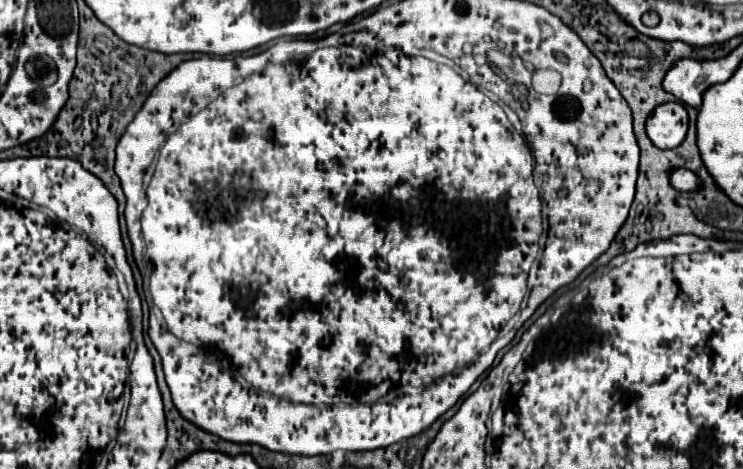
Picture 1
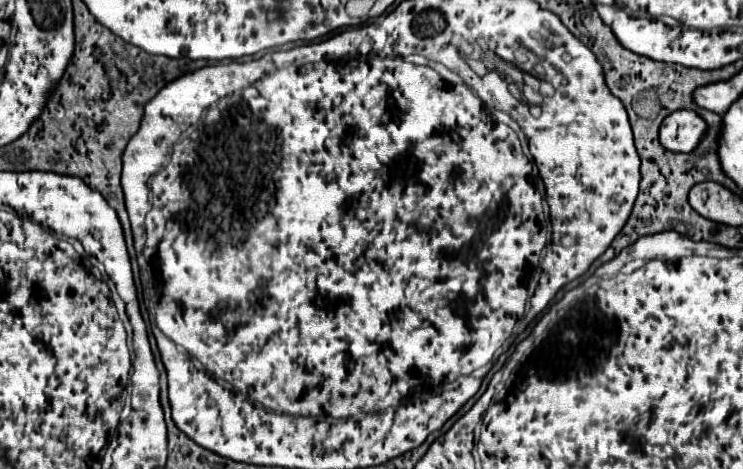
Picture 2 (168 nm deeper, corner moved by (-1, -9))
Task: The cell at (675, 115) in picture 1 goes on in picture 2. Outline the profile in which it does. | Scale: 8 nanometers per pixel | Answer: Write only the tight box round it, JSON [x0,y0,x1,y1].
[660,109,706,153]

